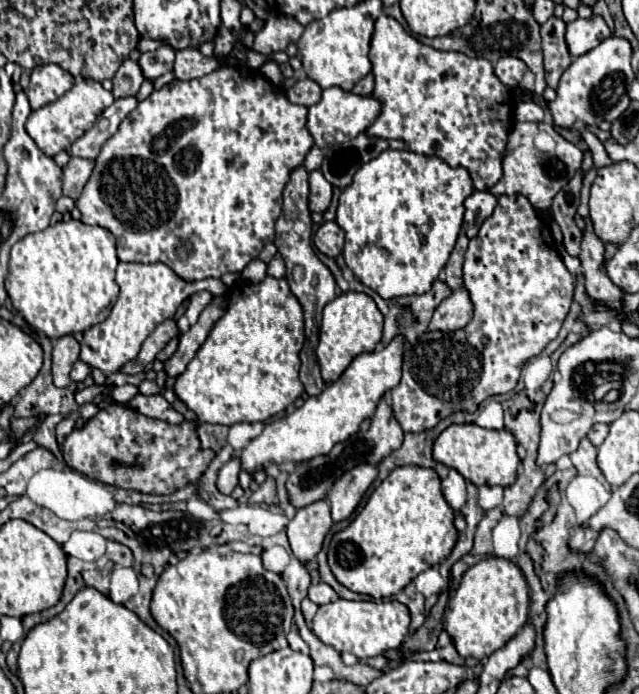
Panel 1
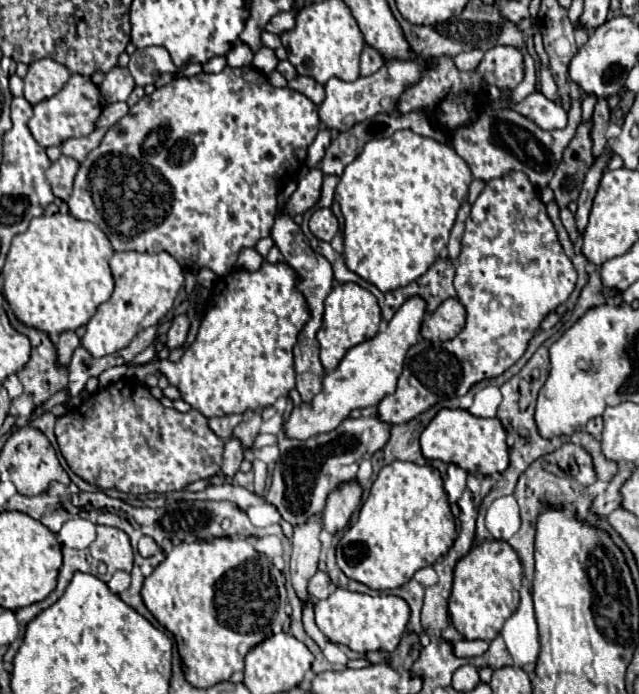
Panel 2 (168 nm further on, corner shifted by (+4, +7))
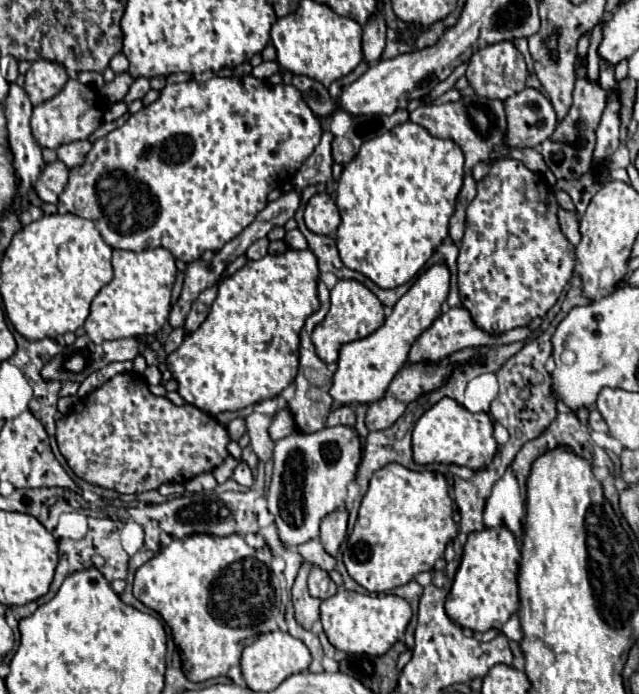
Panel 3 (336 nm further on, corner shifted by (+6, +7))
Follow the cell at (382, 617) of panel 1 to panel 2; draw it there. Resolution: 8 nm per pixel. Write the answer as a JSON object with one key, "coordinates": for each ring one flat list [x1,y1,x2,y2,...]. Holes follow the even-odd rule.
{"coordinates":[[337,589,327,599,315,603,315,623,327,639,347,645,353,651,395,651,409,621,409,605,397,595,365,595]]}

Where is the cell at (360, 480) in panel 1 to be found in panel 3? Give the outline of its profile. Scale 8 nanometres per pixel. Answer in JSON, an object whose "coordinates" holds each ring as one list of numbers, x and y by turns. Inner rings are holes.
{"coordinates":[[339,509,327,515,325,521,321,523,321,543,331,557,337,555,339,545,343,543,345,535,347,535,347,511]]}

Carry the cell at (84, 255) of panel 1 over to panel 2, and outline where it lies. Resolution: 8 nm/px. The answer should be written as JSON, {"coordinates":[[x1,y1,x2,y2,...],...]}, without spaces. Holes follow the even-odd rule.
{"coordinates":[[55,213,35,217,25,233,11,241,3,267,3,297,9,301,17,319,45,333,75,331,95,315,97,307,113,295,109,259,113,247,107,235,89,221]]}

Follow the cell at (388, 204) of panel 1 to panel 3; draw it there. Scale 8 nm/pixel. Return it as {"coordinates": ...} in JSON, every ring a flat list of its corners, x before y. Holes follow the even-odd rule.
{"coordinates":[[411,121,363,143,357,155,345,163,335,193,335,201,341,211,341,225,337,229,337,249,341,261,383,289,395,289,407,283,447,237,449,219,455,211,463,175,463,151,459,145,451,139,431,137,423,127]]}

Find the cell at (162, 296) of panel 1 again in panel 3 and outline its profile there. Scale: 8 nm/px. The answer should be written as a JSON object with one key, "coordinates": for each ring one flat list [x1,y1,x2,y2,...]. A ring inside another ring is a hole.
{"coordinates":[[163,247,141,253,114,249,111,264,115,277,91,303,91,313,85,321,87,335,99,345,109,339,157,333,165,325,171,309,171,287,177,273,173,255]]}

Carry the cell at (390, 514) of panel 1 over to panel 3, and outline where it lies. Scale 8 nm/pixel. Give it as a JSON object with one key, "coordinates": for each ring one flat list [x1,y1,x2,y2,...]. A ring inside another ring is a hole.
{"coordinates":[[389,463,369,479,343,561,359,585,371,593,383,593,409,583,423,571,431,571,443,557,445,545,456,536,447,479,441,473,411,471,399,463]]}

